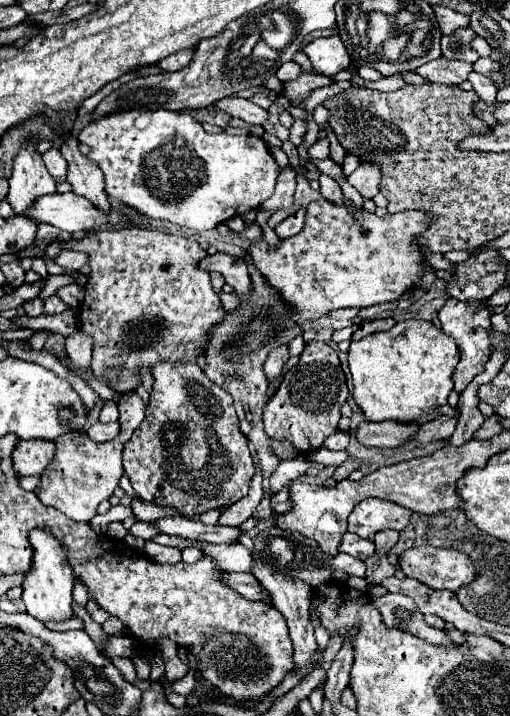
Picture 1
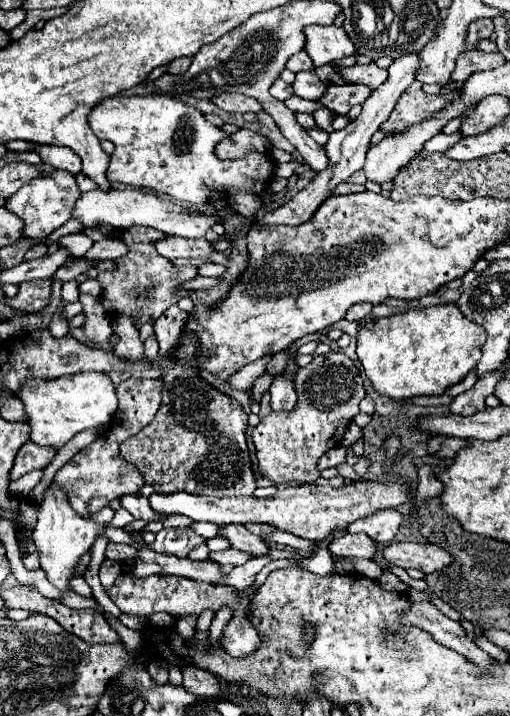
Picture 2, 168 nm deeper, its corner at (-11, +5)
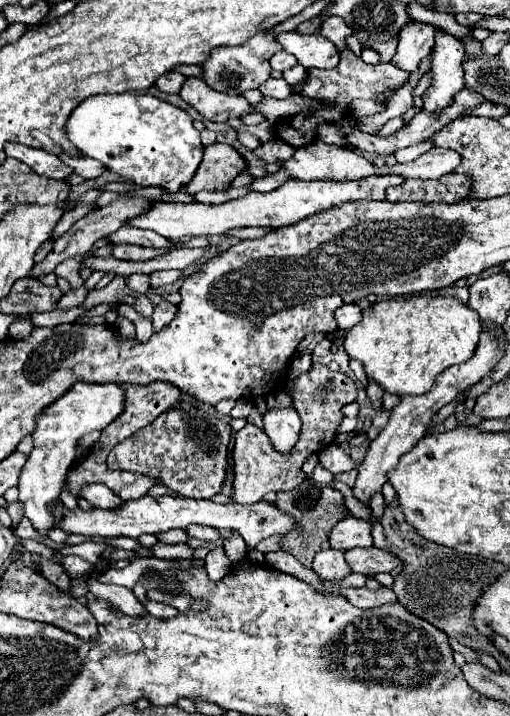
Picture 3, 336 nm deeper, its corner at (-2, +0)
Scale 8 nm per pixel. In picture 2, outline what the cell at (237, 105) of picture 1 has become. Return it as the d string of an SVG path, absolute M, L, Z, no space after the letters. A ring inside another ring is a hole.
M220 94L218 98L212 98L212 102L226 110L226 112L260 112L262 106L258 100L250 98L250 96L244 96L244 94Z

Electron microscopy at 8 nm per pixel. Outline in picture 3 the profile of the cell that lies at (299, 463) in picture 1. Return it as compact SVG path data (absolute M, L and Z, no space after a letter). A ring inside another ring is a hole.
M337 443L327 445L327 447L325 447L323 451L319 451L317 455L319 455L319 461L323 463L323 467L325 467L327 471L331 471L333 475L347 473L347 471L351 471L351 469L357 467L357 463L355 463L349 455L345 455L345 451L343 451Z

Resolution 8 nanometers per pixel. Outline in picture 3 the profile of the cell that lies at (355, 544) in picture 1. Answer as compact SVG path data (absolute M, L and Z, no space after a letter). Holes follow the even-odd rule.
M327 549L327 551L319 551L315 555L315 561L313 561L313 571L323 579L323 581L329 581L329 583L339 583L343 581L351 571L345 563L345 551L339 551L339 549Z

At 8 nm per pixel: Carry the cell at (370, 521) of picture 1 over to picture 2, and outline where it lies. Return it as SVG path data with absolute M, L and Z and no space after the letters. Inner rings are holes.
M384 508L376 514L360 518L348 526L348 532L364 532L380 544L390 544L402 524L402 514L396 508Z

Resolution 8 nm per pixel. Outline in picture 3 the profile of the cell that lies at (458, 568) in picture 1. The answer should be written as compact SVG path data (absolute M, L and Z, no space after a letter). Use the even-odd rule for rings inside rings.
M377 547L349 549L349 551L345 551L345 559L347 559L347 565L351 567L353 573L363 573L367 577L391 571L397 565L401 565L401 561L393 553L381 551Z

